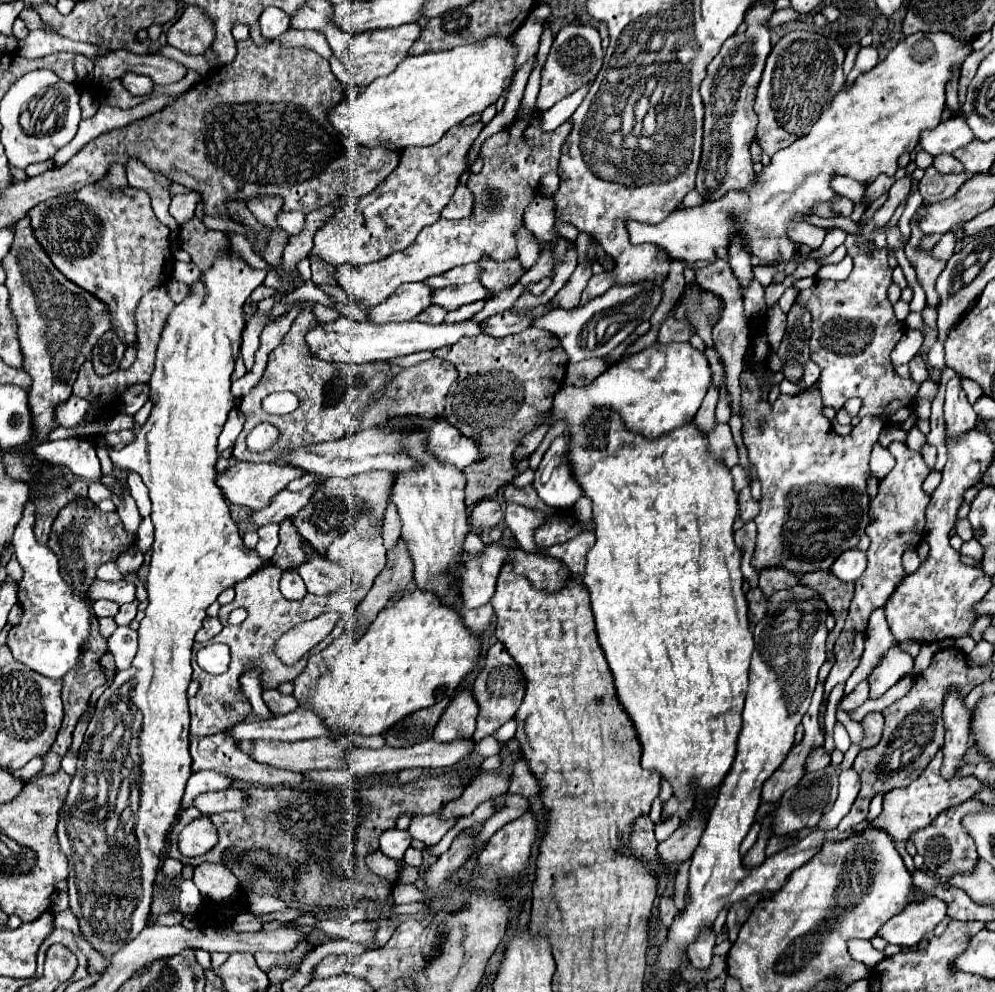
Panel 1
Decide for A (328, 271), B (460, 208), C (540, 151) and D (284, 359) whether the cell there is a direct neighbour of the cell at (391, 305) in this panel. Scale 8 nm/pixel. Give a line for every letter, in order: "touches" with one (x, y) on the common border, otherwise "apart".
A: apart
B: apart
C: touches (395, 291)
D: apart

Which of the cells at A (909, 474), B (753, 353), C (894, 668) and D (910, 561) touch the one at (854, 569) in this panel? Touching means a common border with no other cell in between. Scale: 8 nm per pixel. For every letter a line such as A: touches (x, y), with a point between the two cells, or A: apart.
A: touches (865, 567)
B: touches (840, 554)
C: apart
D: apart

